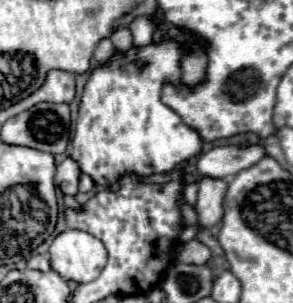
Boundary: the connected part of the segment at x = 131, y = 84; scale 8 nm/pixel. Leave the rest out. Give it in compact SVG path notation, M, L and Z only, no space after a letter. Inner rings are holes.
M162 36L160 42L148 46L132 46L126 52L114 50L110 60L90 72L80 98L70 156L94 184L108 188L126 174L140 178L164 174L200 154L202 138L198 132L186 128L182 118L160 100L164 84L180 86L180 60L190 50L180 40Z

